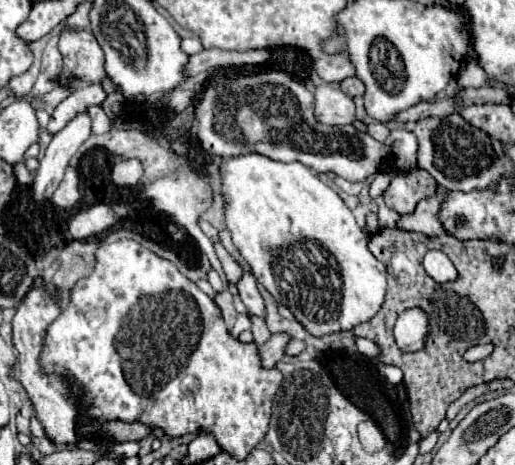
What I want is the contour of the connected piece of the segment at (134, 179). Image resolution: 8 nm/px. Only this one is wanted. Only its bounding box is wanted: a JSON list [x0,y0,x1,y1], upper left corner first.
[111,160,143,184]

